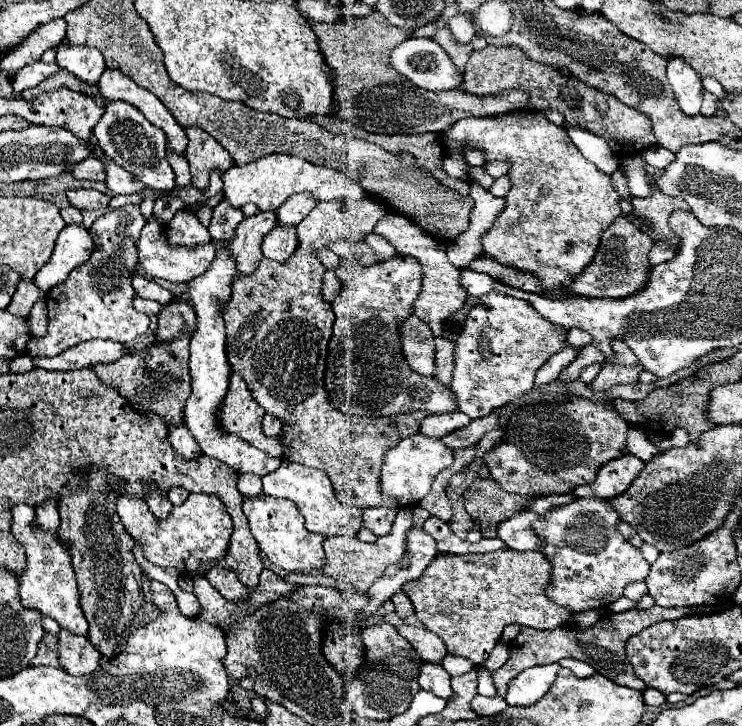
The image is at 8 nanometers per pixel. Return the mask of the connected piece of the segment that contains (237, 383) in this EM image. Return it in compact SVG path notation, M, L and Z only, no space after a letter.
M238 373L230 375L228 393L220 405L218 423L222 431L236 435L250 445L264 449L270 457L284 457L284 447L278 443L278 437L266 437L262 433L262 417L264 409L254 401L248 387L244 385L244 379Z

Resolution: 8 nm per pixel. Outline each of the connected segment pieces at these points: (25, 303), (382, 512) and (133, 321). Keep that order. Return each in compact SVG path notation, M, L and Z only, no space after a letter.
M22 279L16 287L16 293L12 295L12 301L10 305L6 307L12 315L20 315L20 317L26 317L32 309L32 305L42 299L44 293L40 293L40 289L34 285L34 281L30 279Z
M368 507L364 509L364 515L362 515L364 527L370 529L376 537L390 533L394 517L396 517L396 509L390 509L390 507Z
M132 203L112 209L94 221L92 231L100 241L100 249L96 249L86 263L76 267L64 283L52 287L46 293L48 331L40 339L30 339L27 343L27 355L56 357L58 353L88 339L110 339L116 343L128 343L148 331L148 317L132 307L136 293L130 285L130 279L138 265L134 243L140 237L144 225L146 221L140 213L140 207Z

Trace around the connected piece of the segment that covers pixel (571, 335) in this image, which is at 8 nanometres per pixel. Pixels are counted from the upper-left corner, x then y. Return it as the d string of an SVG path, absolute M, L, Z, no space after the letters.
M570 329L570 331L568 331L568 339L570 339L570 345L572 345L572 347L578 347L578 349L582 349L582 347L588 345L588 343L592 343L590 333L586 333L586 331L582 331L582 329Z

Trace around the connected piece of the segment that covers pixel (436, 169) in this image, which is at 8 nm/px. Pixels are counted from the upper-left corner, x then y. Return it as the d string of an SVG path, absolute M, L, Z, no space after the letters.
M354 127L354 135L358 139L366 139L370 143L376 143L384 147L390 153L400 153L408 151L416 157L418 165L428 169L442 185L458 191L460 195L468 195L470 185L460 179L452 179L444 173L442 169L442 155L444 155L444 145L440 143L436 133L424 133L424 135L376 135L368 133L360 127Z

